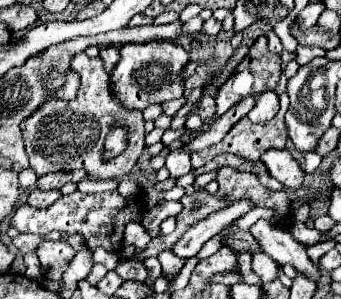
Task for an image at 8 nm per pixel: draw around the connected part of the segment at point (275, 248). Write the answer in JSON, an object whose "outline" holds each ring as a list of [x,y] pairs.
{"outline":[[[259,219],[249,231],[259,243],[263,253],[273,257],[281,265],[291,263],[297,271],[305,273],[309,279],[319,281],[319,267],[307,257],[307,247],[295,241],[287,229],[271,225],[265,219]]]}

